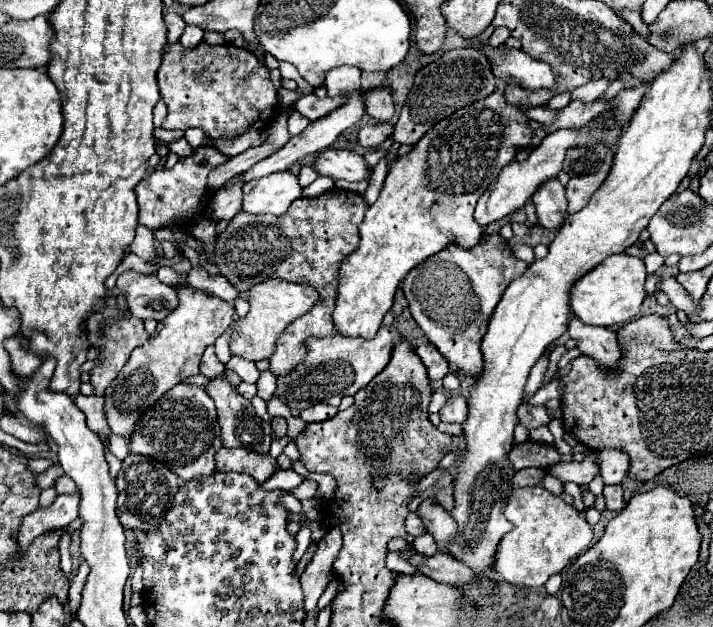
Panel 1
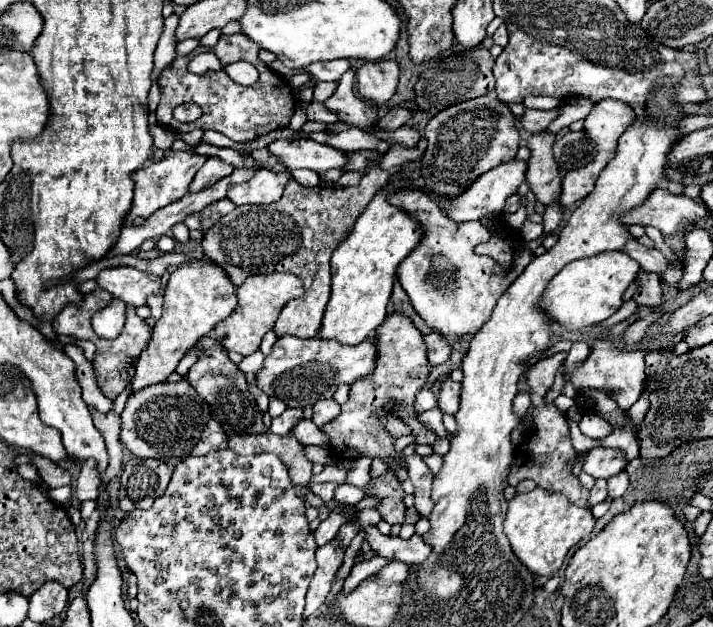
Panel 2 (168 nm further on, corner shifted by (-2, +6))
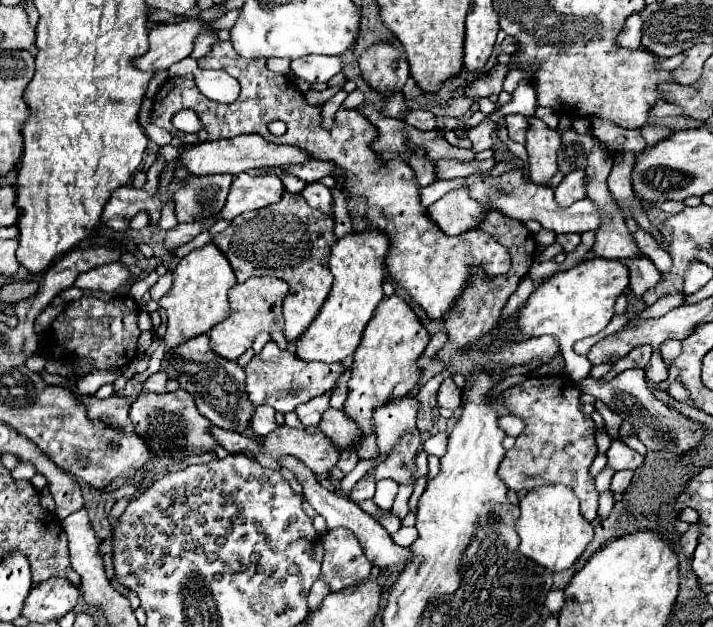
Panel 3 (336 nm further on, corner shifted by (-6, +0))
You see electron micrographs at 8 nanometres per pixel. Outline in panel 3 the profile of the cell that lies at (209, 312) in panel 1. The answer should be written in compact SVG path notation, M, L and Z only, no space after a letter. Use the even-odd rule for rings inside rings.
M206 243L200 249L190 251L184 259L180 259L178 267L174 269L174 285L172 289L158 301L160 307L168 313L168 329L164 335L166 349L174 349L180 343L208 333L214 325L222 323L230 315L230 301L228 291L236 285L234 271L228 259L214 247L214 243Z

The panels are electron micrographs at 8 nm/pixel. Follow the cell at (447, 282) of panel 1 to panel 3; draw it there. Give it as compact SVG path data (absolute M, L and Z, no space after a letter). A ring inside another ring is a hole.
M218 41L212 45L212 51L198 61L200 69L222 69L238 79L242 85L240 97L234 103L222 105L216 101L208 101L200 89L196 87L196 81L192 75L184 77L172 77L168 79L158 95L154 97L154 109L152 109L152 123L158 127L164 127L174 135L174 127L170 123L172 115L180 109L194 109L204 129L198 133L178 133L178 139L184 145L204 143L236 137L244 133L258 133L266 137L272 143L288 143L298 145L314 159L320 161L334 161L338 169L344 171L344 181L340 187L348 191L350 197L364 195L368 199L368 219L374 227L386 231L394 243L390 249L390 255L386 259L388 275L410 293L412 301L418 303L430 319L444 319L456 301L462 297L466 287L472 281L472 267L480 267L486 271L488 277L504 275L510 269L510 255L508 251L494 241L488 233L480 229L466 231L458 237L446 235L426 213L426 209L420 203L420 187L416 185L416 175L412 167L406 161L392 159L382 161L374 151L370 151L370 139L374 139L374 127L358 115L356 109L346 111L338 109L336 113L336 125L332 131L324 131L320 125L320 107L310 107L304 101L304 95L290 85L292 81L284 75L276 75L266 69L266 59L244 59L240 57L230 41ZM280 119L286 123L288 131L282 137L274 137L268 131L268 125Z

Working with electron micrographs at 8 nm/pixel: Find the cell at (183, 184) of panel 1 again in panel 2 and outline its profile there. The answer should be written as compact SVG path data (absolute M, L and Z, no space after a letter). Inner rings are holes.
M168 149L164 159L158 163L150 163L138 171L132 173L132 181L134 181L134 199L132 199L132 207L130 213L126 215L126 223L130 223L136 217L144 217L148 219L154 211L170 205L172 201L178 201L180 197L186 195L190 181L194 179L194 173L206 163L208 157L204 155L196 155L196 153L188 153L188 151L172 151Z

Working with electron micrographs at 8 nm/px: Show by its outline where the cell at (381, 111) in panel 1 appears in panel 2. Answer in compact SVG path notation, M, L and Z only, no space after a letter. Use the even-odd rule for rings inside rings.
M366 61L356 69L358 93L376 105L384 105L396 91L400 67L396 61Z

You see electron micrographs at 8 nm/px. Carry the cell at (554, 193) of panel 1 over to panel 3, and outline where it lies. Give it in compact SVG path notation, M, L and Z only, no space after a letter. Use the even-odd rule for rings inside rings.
M530 117L530 131L526 135L530 179L538 185L550 185L550 179L556 175L556 153L560 147L560 133L550 129L544 121Z

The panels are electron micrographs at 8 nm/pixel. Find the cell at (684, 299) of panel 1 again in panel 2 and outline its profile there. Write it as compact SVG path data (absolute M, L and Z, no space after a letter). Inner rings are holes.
M630 237L622 249L624 253L628 253L634 261L640 263L640 267L644 271L654 271L654 273L664 273L668 261L666 257L658 251L658 249L648 249L642 243L638 243L638 239Z

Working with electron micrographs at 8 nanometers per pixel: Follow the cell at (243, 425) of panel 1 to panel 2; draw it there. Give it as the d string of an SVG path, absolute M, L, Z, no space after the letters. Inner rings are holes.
M204 337L198 341L198 361L188 371L188 383L196 389L196 393L214 409L214 419L220 421L228 435L244 435L244 433L264 433L266 427L262 423L262 413L248 391L246 375L228 359L226 349L212 337Z

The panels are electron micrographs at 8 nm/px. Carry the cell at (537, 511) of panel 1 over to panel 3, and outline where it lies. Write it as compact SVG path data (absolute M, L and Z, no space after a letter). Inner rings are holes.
M546 485L546 487L540 487L540 489L528 491L528 495L524 499L520 499L520 517L516 521L516 533L520 537L518 551L522 555L526 555L534 563L550 569L552 573L558 573L558 571L566 571L568 567L572 567L572 563L584 553L586 545L594 537L594 527L592 527L590 521L586 521L580 515L578 499L568 487L564 487L564 485Z

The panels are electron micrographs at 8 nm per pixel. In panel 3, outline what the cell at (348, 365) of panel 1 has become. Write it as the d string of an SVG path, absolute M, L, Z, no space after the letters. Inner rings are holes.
M268 341L260 355L256 355L246 371L246 391L250 401L258 405L270 405L276 411L288 413L294 411L298 405L312 401L328 391L332 391L338 379L350 373L350 367L344 363L320 363L320 361L304 361L290 349L280 349L274 341Z

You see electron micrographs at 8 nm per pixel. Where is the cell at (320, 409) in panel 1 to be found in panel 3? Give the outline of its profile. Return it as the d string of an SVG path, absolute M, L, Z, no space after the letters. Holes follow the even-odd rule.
M332 407L322 413L322 419L320 419L318 429L328 439L332 439L332 443L338 445L340 449L346 449L346 447L358 443L358 439L362 437L362 433L358 431L356 423L352 423L342 411L332 409Z

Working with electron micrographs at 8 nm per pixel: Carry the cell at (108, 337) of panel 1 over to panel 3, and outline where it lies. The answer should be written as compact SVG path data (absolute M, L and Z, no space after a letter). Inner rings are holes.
M128 295L114 297L110 301L102 301L98 297L82 297L68 303L68 307L54 319L52 333L58 345L64 343L64 347L78 357L92 359L96 369L122 369L122 365L126 367L138 351L138 313L138 303Z

